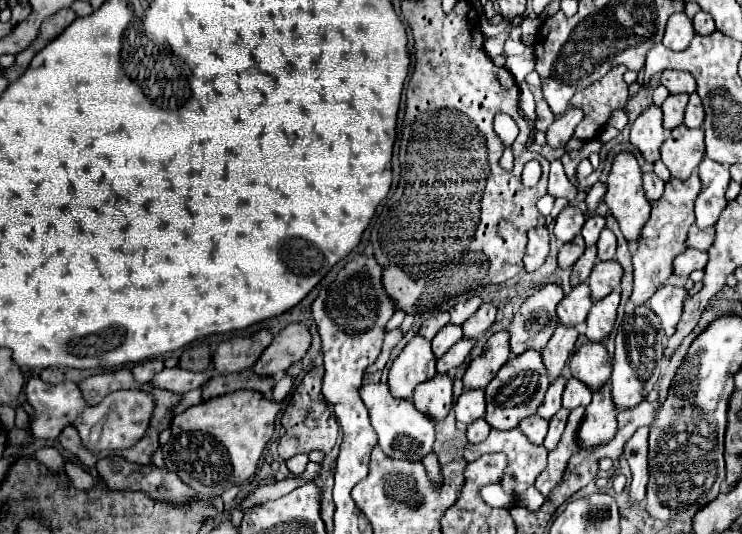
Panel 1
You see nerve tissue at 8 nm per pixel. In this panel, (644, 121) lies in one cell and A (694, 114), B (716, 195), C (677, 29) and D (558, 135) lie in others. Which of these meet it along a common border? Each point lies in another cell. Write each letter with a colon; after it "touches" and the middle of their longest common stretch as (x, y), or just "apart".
A: apart
B: apart
C: apart
D: apart

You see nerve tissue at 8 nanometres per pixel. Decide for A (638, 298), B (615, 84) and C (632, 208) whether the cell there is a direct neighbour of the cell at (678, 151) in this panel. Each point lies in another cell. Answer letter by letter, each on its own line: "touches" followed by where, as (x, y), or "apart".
A: touches (683, 178)
B: apart
C: apart

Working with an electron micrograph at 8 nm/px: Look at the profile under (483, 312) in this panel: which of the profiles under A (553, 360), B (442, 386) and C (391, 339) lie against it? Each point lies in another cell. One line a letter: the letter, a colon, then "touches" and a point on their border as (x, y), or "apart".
A: apart
B: apart
C: apart

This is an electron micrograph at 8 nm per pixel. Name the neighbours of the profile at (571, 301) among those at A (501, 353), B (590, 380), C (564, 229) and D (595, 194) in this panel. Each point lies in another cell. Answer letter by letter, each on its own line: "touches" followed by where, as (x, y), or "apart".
A: apart
B: apart
C: apart
D: apart

